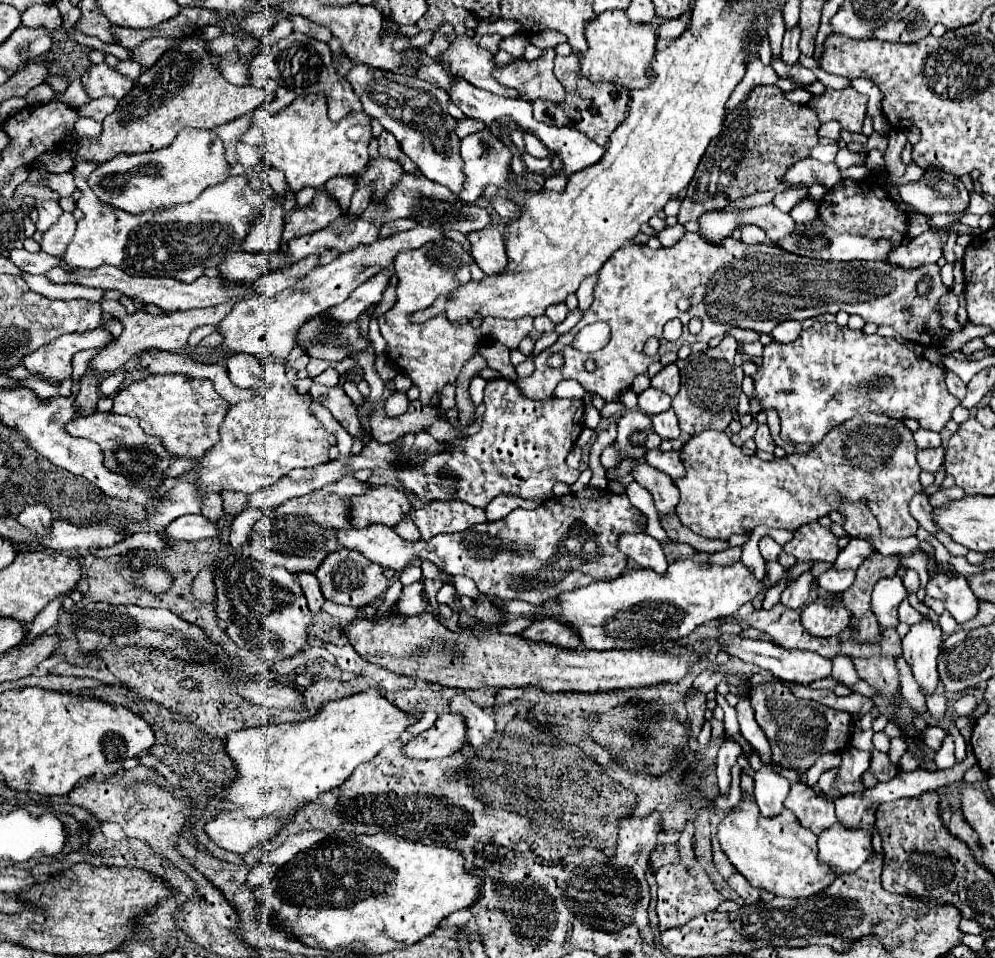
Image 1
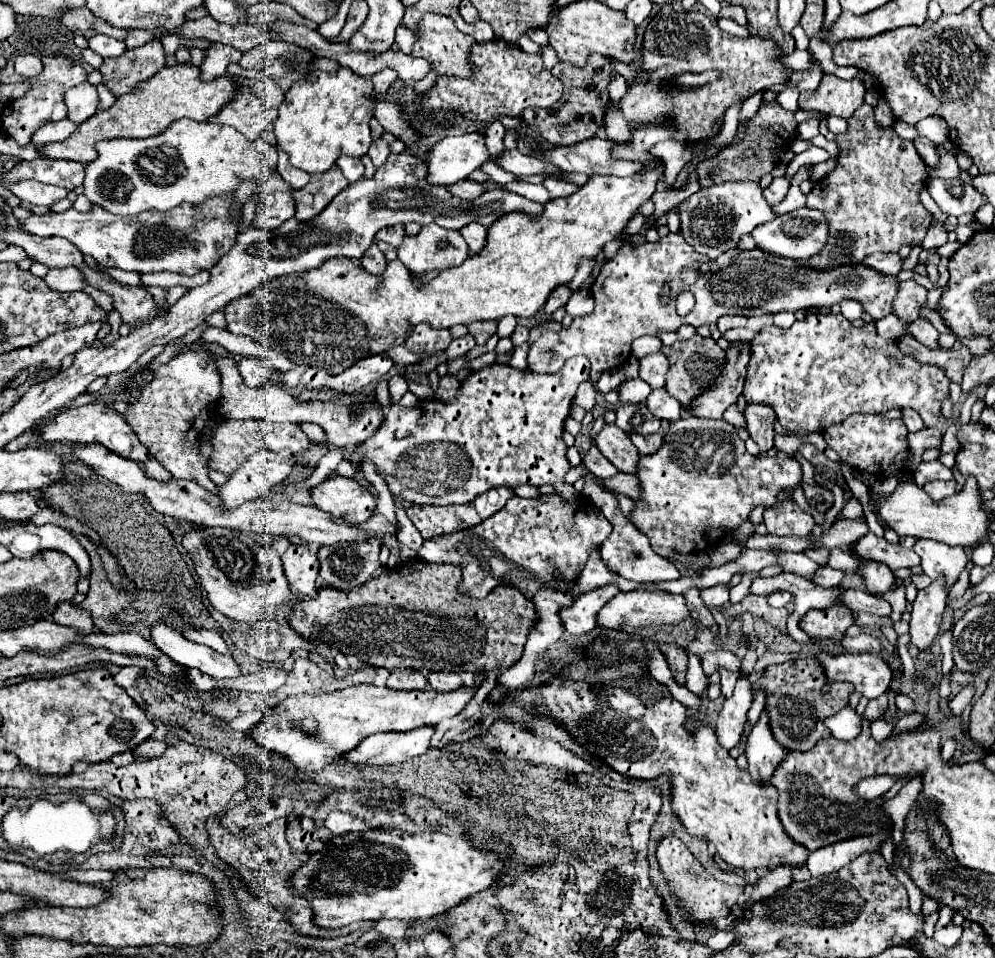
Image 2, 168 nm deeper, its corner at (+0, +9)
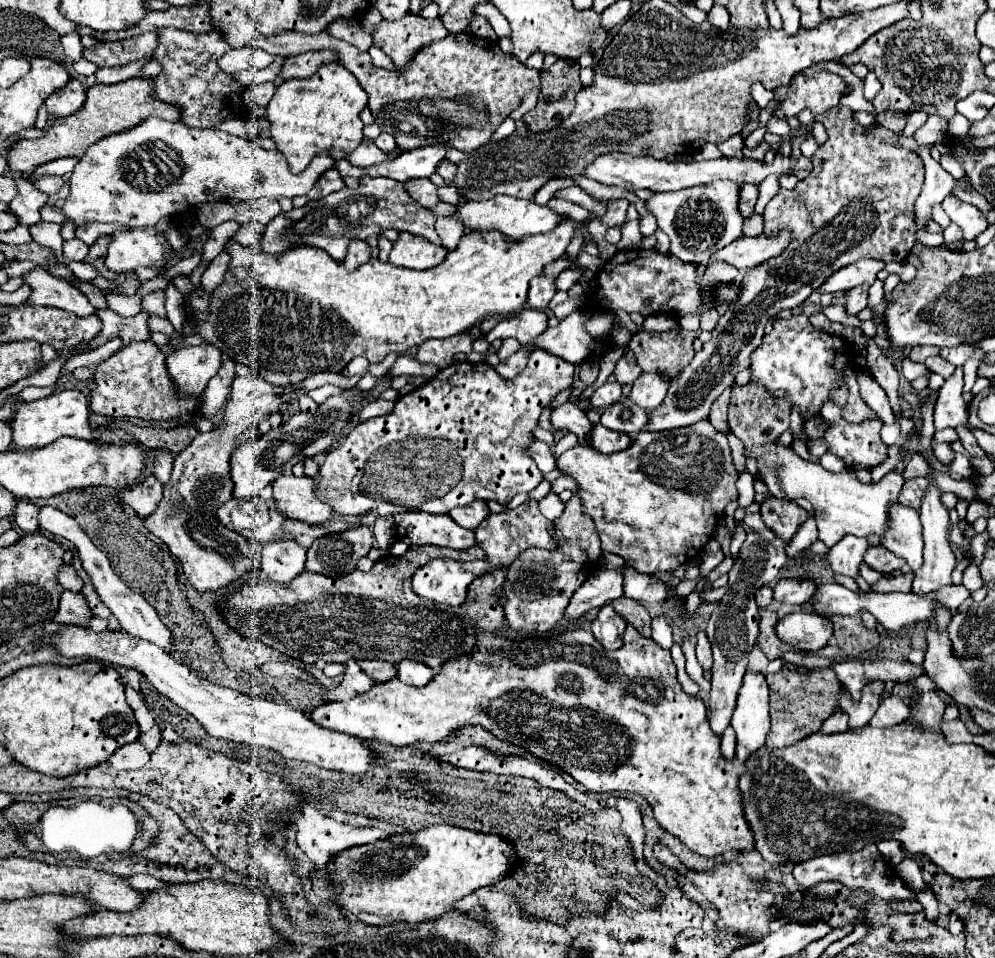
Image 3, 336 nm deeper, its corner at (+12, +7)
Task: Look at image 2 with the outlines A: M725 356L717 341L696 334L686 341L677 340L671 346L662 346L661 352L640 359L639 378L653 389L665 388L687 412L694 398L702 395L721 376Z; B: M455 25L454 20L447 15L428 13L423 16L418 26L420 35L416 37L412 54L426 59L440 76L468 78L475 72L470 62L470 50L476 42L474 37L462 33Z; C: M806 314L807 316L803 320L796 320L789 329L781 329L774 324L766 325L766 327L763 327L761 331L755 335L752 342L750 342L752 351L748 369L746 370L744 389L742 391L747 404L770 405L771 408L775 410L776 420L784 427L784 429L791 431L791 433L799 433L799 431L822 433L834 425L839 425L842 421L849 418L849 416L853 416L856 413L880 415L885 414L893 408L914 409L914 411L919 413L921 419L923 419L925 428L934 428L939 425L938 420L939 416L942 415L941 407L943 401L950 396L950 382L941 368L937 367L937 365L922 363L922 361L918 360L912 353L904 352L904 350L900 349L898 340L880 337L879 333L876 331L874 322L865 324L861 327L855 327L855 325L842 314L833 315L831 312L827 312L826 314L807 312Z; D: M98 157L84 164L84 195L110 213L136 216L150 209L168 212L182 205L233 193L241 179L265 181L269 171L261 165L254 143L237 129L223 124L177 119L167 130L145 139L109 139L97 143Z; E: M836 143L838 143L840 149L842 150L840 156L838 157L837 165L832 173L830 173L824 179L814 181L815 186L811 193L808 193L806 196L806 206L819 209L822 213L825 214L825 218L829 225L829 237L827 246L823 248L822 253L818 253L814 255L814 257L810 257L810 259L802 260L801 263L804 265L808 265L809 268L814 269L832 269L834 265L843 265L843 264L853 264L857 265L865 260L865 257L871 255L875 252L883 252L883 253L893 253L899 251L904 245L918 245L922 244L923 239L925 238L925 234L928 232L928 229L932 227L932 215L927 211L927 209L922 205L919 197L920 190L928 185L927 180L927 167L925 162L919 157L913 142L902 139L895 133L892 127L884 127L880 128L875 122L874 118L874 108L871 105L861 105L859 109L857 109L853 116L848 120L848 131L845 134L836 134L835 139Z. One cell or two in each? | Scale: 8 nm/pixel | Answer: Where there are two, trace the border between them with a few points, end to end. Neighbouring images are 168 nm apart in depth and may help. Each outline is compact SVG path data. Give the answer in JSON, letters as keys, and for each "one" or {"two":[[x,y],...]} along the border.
{"A":{"two":[[661,352],[666,356],[669,364],[665,376],[665,387]]},"B":"one","C":"one","D":"one","E":"one"}

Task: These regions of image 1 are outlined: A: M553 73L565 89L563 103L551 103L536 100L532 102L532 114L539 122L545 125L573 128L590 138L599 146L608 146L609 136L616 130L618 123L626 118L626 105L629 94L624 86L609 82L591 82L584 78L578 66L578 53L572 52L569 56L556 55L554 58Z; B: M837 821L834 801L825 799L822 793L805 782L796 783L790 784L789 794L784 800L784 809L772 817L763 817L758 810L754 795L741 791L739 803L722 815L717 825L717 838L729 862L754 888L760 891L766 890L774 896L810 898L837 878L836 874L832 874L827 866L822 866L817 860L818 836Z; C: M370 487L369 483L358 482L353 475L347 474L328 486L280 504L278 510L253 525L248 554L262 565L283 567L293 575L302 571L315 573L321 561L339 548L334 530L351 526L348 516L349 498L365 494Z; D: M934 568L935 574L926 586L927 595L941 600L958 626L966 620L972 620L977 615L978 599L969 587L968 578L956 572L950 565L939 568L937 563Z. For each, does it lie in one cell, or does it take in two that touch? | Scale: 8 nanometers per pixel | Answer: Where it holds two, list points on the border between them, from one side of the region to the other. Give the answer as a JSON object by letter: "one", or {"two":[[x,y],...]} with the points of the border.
{"A":"one","B":{"two":[[784,809],[787,808],[805,828],[817,836]]},"C":"one","D":"one"}

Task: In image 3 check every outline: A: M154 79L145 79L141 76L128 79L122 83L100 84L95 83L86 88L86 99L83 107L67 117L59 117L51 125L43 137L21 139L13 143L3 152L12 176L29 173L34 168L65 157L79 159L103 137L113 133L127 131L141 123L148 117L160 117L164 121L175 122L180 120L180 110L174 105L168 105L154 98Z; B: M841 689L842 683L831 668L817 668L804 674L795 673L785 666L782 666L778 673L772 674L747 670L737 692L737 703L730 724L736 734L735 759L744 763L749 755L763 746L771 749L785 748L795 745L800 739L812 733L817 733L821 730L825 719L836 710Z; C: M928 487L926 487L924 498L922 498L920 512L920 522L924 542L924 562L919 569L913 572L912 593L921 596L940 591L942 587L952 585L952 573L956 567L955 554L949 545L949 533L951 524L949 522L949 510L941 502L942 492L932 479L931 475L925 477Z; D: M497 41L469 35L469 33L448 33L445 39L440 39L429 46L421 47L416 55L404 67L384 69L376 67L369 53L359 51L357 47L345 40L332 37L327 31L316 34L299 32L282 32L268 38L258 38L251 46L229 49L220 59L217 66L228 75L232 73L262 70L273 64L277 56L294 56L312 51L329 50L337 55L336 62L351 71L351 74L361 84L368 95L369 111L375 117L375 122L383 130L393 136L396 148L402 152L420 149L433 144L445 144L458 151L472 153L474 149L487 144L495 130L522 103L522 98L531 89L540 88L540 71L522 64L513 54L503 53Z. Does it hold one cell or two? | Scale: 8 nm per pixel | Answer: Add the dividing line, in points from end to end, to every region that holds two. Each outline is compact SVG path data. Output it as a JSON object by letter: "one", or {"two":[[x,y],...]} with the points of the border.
{"A":"one","B":{"two":[[766,674],[765,681],[769,691],[769,730],[765,737],[766,745]]},"C":"one","D":{"two":[[251,46],[263,48],[274,57]]}}

